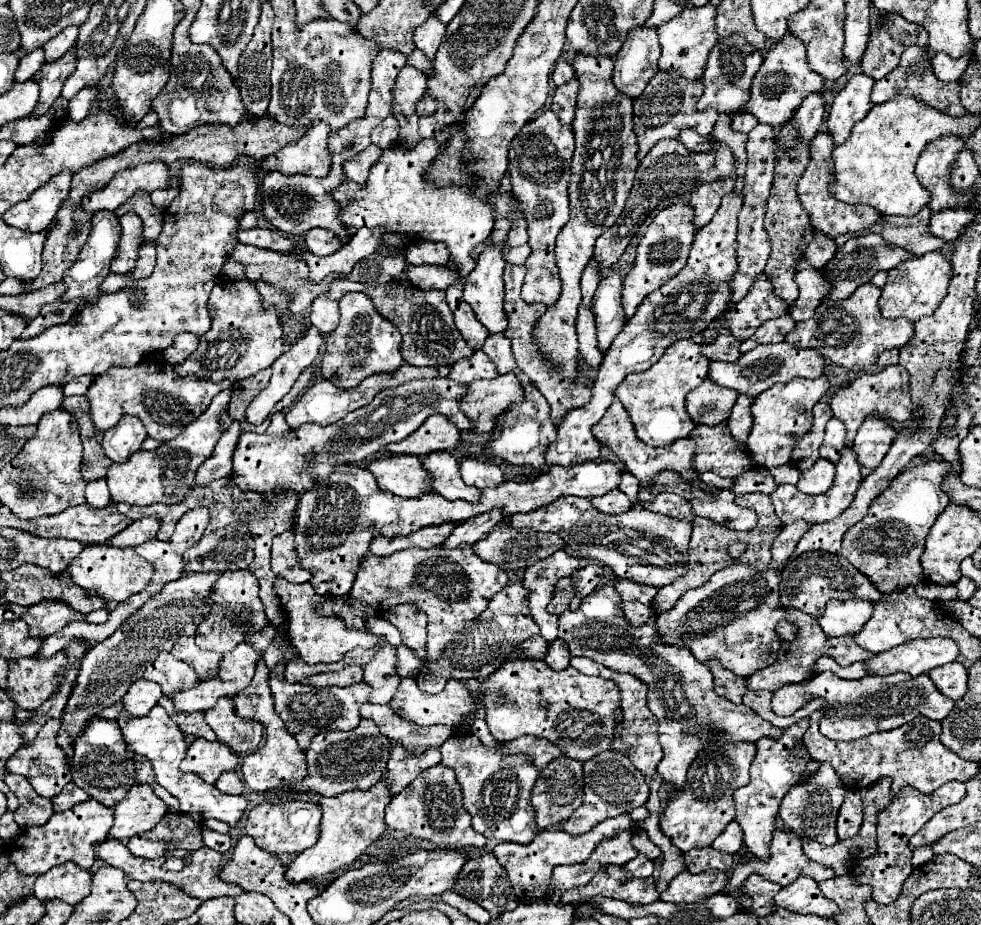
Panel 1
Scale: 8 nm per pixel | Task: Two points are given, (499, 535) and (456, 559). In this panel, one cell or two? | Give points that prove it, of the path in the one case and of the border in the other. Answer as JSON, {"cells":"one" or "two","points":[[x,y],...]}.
{"cells":"two","points":[[472,545],[476,556],[479,556],[484,562],[495,564],[507,572],[509,583]]}

